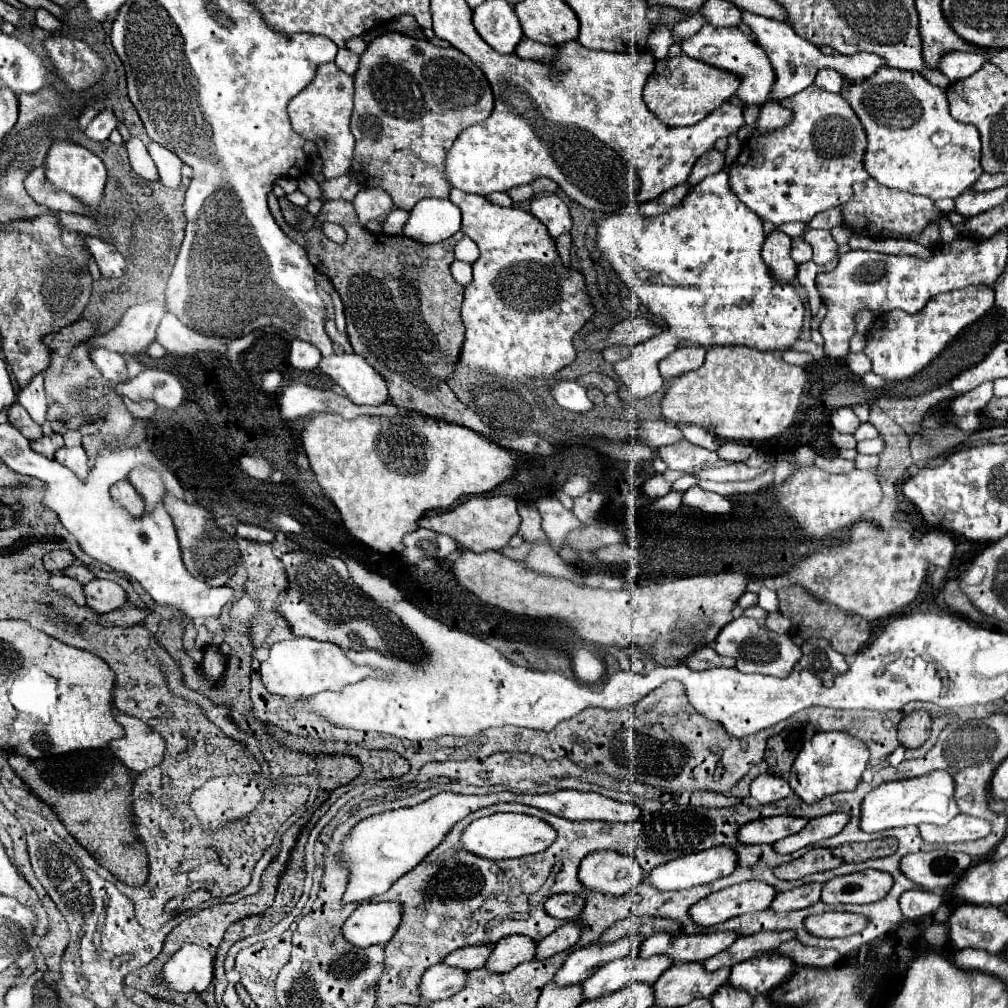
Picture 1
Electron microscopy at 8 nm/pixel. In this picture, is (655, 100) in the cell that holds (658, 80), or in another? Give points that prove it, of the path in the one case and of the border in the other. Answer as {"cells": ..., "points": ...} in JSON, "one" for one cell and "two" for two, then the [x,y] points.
{"cells":"one","points":[[657,87]]}

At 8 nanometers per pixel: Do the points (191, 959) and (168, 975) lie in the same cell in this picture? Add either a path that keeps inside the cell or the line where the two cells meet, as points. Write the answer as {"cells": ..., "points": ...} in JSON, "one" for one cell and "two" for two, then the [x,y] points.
{"cells":"one","points":[[180,963]]}

